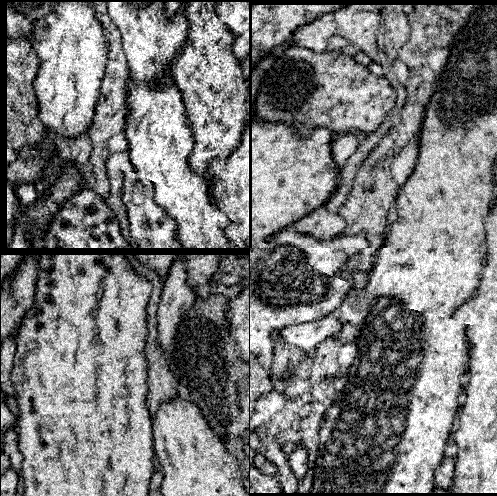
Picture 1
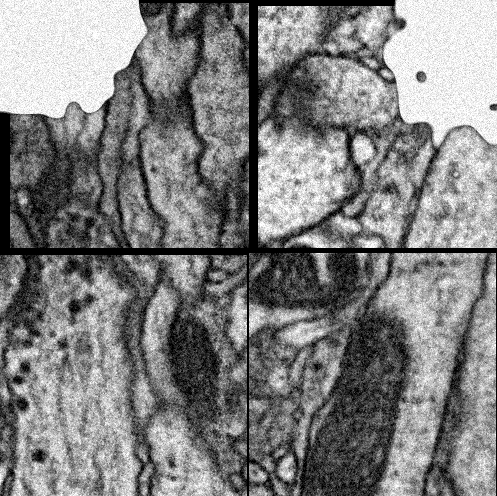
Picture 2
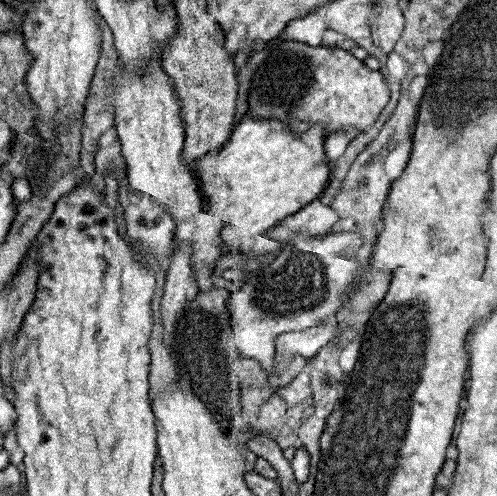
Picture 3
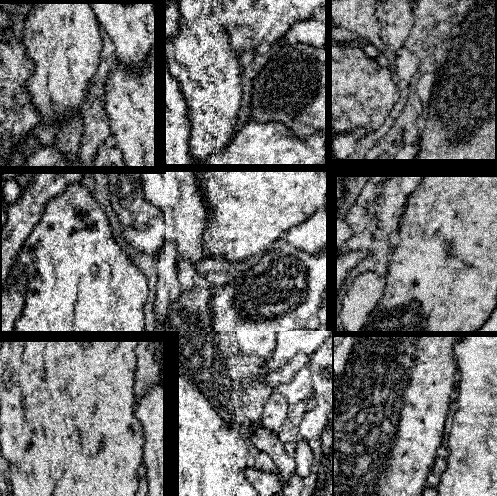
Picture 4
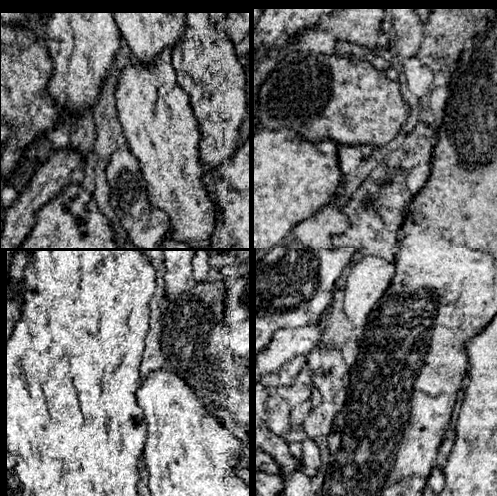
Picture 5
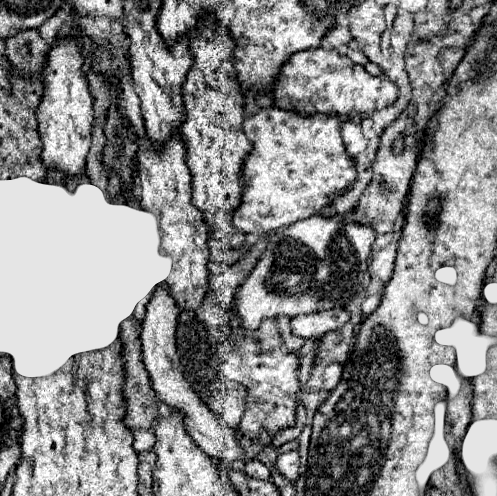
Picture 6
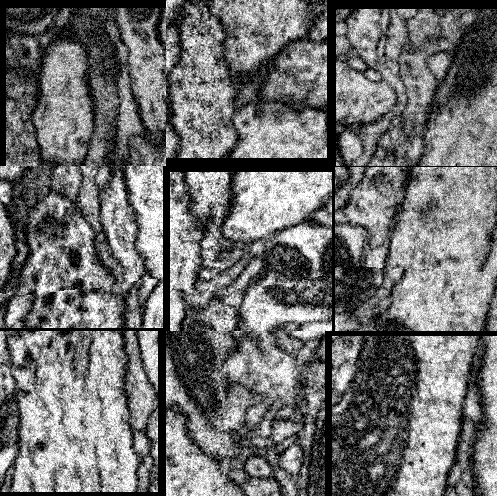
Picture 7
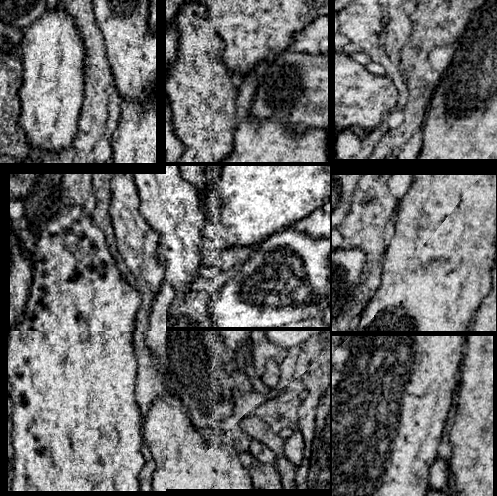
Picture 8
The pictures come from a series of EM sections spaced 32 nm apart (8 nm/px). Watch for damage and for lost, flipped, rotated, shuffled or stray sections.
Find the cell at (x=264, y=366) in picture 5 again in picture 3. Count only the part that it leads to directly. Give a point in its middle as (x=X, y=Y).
(x=307, y=343)

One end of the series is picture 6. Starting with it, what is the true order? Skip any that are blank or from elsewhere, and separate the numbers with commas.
6, 7, 2, 8, 1, 3, 4, 5

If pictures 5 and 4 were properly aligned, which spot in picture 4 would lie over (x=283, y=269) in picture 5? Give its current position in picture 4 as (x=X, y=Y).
(x=271, y=280)

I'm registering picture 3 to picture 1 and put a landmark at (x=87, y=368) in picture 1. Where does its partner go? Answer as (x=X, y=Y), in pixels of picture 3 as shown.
(x=89, y=362)

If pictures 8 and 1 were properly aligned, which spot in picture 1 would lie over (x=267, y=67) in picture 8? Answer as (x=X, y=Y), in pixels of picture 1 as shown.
(x=273, y=65)

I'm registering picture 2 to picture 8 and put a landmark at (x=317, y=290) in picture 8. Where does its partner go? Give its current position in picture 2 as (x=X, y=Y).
(x=324, y=290)

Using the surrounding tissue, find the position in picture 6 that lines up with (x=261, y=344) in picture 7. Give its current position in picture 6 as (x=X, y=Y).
(x=262, y=345)

